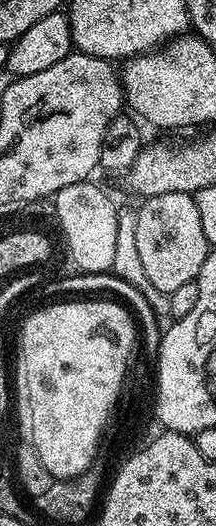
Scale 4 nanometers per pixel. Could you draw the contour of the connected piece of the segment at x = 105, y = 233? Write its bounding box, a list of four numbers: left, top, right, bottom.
[55,180,119,274]

